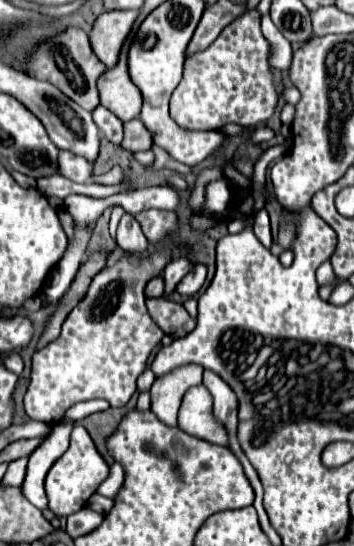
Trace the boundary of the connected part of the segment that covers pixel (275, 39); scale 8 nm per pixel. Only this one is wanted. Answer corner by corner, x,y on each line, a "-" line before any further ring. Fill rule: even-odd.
269,16
261,18
261,32
265,36
265,40
271,44
271,68
279,70
279,72
287,72
289,64
291,64
291,42
275,28
275,24
271,22

